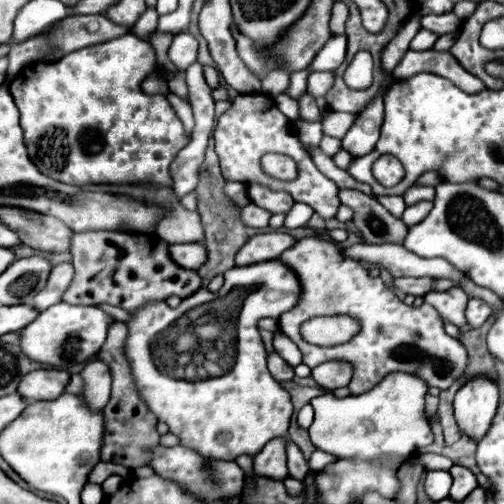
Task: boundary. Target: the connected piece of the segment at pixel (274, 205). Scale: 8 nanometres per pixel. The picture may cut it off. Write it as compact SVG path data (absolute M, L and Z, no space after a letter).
M248 185L248 197L252 203L270 209L270 213L288 213L294 205L292 197L282 191L270 191L262 185Z

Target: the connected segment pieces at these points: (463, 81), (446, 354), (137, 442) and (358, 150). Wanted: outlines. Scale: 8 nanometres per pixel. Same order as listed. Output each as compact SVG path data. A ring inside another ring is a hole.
M412 49L406 51L402 61L394 69L394 79L408 79L422 71L450 79L464 93L478 93L486 89L478 77L470 75L464 67L458 65L452 53L438 53L438 51L412 51Z
M320 235L304 237L298 239L292 249L286 249L280 259L298 275L302 283L302 301L284 313L278 319L278 325L280 331L300 347L304 363L310 369L332 359L344 359L352 363L354 375L348 385L352 395L372 389L384 375L392 371L414 373L430 387L438 389L448 389L464 373L468 363L466 349L458 339L444 333L444 323L436 309L426 303L418 309L402 303L394 291L382 283L380 277L368 277L368 269L360 261L350 261L350 257L344 257L344 249L338 243L326 241ZM338 313L350 313L362 323L360 333L348 343L336 347L316 347L300 337L298 327L308 317Z
M112 321L108 327L108 337L96 355L96 359L104 361L112 373L112 397L110 403L106 405L106 415L104 415L104 441L100 449L100 461L110 461L110 463L120 463L128 469L136 469L148 463L150 455L148 449L158 445L158 431L156 423L158 419L150 409L144 405L144 401L138 397L134 379L128 371L128 363L124 359L124 339L126 339L126 325L120 321Z
M380 89L378 95L358 113L354 125L344 135L342 149L346 149L350 155L360 157L360 155L366 155L374 149L378 135L380 135L382 119L384 119L382 97L384 97L384 91Z

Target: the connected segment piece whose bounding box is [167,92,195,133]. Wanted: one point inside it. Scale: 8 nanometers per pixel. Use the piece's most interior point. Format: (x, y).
(182, 107)

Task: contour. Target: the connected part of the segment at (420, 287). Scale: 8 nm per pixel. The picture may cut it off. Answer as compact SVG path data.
M396 277L394 279L394 287L398 287L404 293L422 297L424 293L430 291L432 279L426 279L426 277L420 277L420 279L416 279L416 277Z

